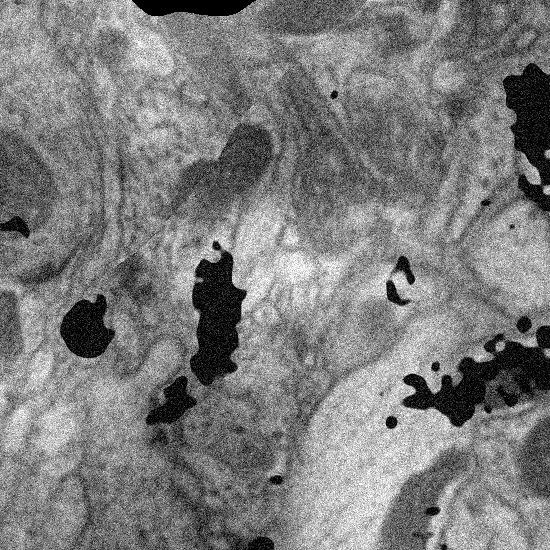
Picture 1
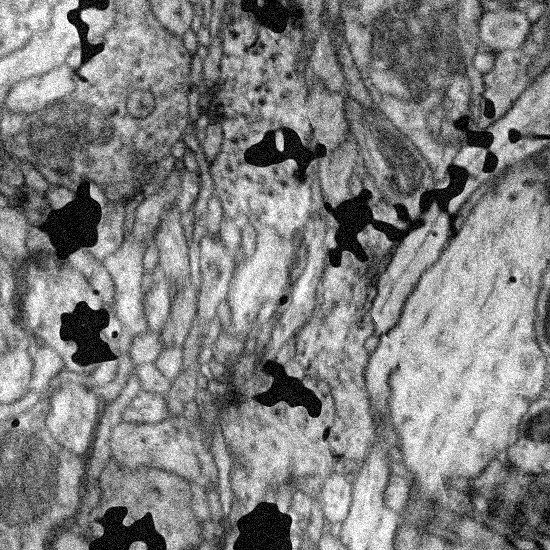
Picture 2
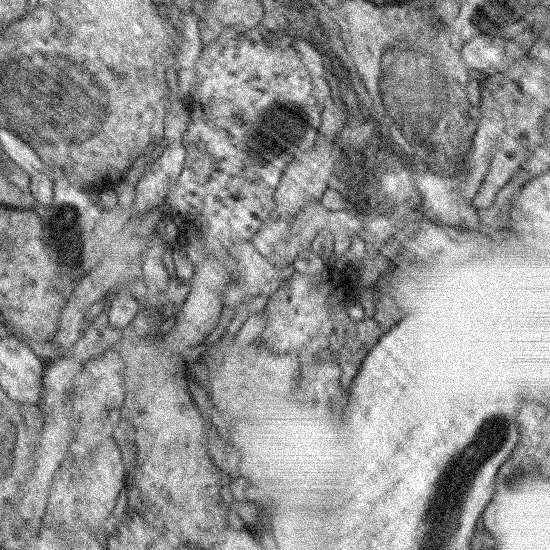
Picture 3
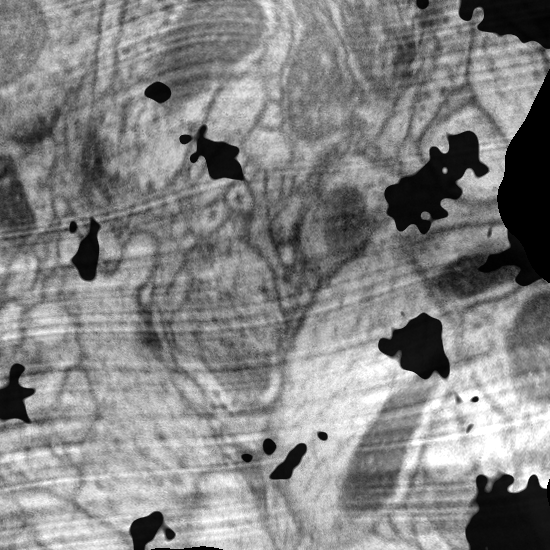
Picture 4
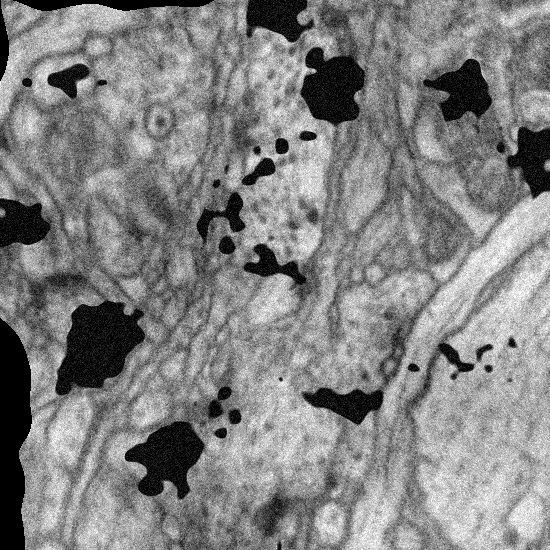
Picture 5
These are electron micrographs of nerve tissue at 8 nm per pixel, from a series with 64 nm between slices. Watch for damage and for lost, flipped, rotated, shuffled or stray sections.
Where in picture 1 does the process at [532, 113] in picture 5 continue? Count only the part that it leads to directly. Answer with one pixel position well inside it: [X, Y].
[450, 78]

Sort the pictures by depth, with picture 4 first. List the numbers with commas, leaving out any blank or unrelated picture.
4, 1, 3, 2, 5

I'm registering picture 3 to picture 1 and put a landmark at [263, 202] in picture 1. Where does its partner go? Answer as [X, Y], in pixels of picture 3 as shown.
[302, 169]

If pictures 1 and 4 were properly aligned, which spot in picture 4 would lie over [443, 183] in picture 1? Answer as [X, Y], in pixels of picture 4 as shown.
[409, 90]

